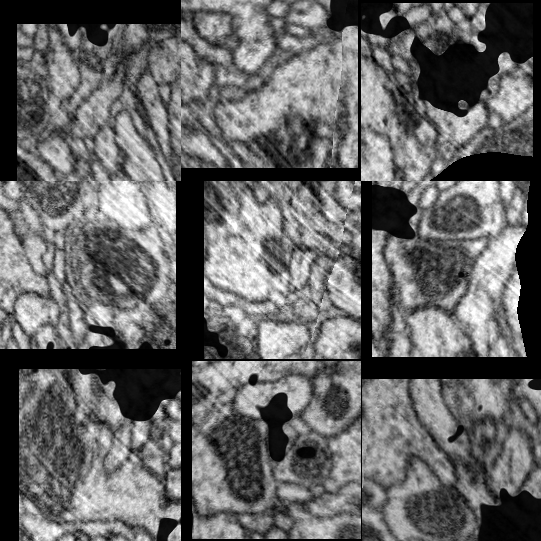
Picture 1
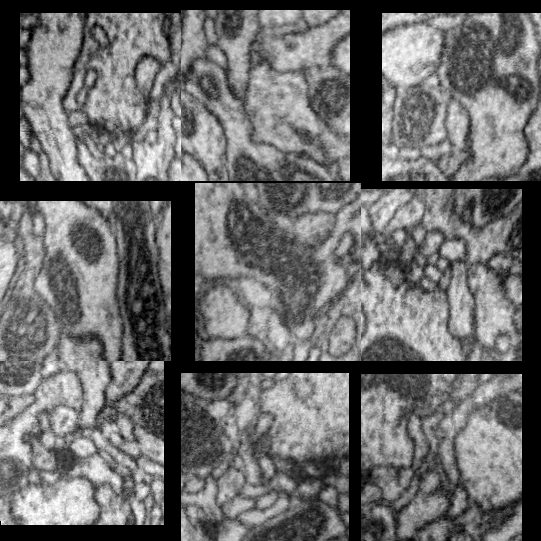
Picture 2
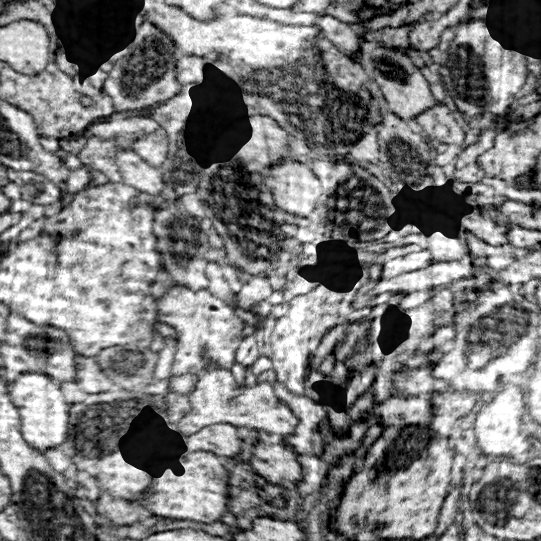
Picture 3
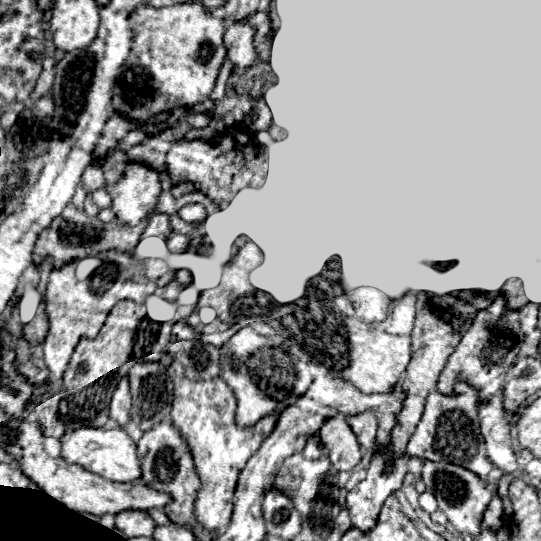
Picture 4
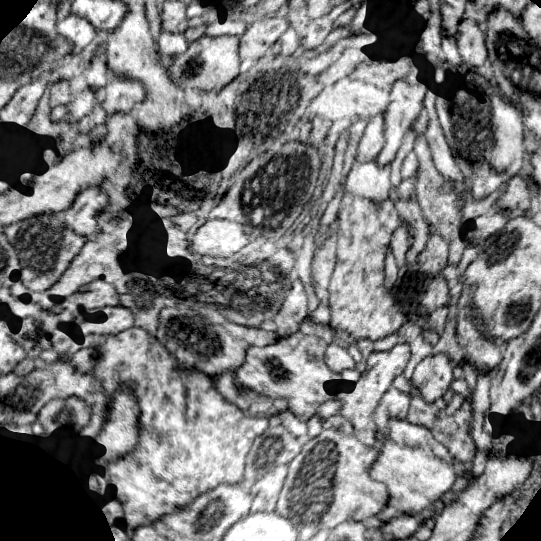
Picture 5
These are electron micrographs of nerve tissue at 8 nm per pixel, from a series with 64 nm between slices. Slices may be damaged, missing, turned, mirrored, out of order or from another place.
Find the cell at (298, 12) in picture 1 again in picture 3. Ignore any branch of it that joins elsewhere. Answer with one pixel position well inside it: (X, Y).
(248, 353)

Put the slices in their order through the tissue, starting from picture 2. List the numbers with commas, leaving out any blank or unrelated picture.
2, 4, 1, 5, 3

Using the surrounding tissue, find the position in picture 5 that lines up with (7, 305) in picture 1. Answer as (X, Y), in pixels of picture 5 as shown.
(388, 200)

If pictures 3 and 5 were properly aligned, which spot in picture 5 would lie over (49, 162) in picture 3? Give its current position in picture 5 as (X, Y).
(44, 382)

